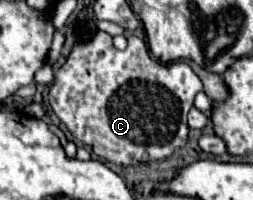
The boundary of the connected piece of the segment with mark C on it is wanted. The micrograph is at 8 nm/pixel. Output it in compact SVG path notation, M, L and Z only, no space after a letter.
M96 32L92 38L76 42L74 50L66 58L66 64L56 72L54 82L50 84L48 100L54 114L62 124L66 124L76 140L90 146L94 154L108 162L130 166L138 162L166 160L174 154L174 150L184 148L190 130L188 112L194 106L194 96L202 88L204 86L200 86L200 78L186 62L158 62L150 56L142 38L130 34L126 50L116 50L110 34Z

